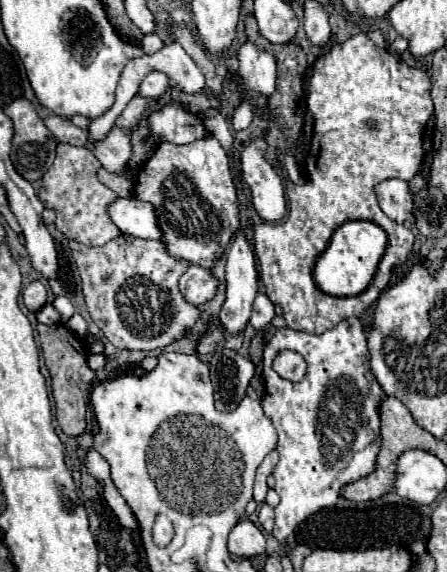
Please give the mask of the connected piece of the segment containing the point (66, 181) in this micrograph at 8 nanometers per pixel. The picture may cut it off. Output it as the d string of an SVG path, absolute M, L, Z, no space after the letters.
M67 143L57 145L57 157L51 169L43 175L43 185L39 197L45 207L55 209L57 229L79 243L85 245L105 245L121 235L121 229L107 217L107 209L117 201L117 193L97 181L99 159L87 147L73 147Z

